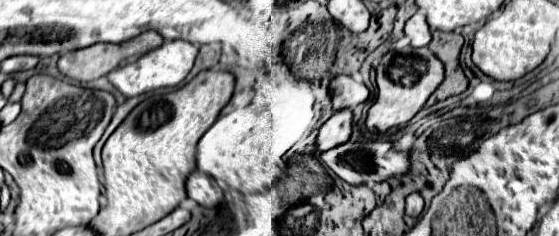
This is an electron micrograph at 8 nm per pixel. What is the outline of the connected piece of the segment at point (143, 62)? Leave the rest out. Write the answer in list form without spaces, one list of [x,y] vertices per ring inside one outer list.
[[[175,39],[175,41],[165,41],[161,47],[145,53],[143,57],[139,57],[135,63],[129,63],[121,69],[111,71],[111,75],[107,75],[107,79],[125,95],[125,97],[135,97],[159,87],[175,87],[179,85],[187,73],[193,67],[193,61],[197,57],[197,47],[183,41],[183,39]]]

